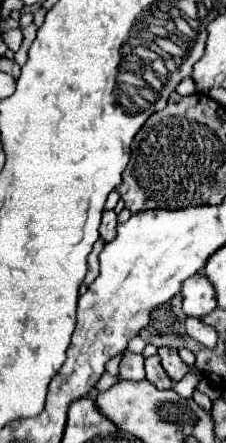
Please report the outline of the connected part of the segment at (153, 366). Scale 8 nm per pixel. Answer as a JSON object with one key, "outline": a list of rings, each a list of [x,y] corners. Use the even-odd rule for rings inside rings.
{"outline":[[[150,356],[146,358],[146,380],[150,380],[156,388],[172,388],[172,380],[166,374],[166,370],[160,364],[160,356]]]}

